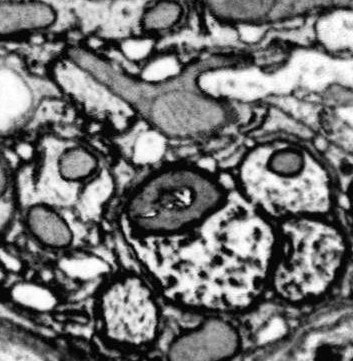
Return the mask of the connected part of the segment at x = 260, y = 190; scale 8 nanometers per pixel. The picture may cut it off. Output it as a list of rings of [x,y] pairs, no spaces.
[[[273,141],[273,143],[265,143],[265,145],[257,145],[255,149],[251,149],[245,159],[239,165],[239,185],[245,193],[245,197],[249,197],[249,201],[253,201],[253,205],[257,205],[267,217],[273,219],[283,219],[283,217],[291,217],[291,215],[311,215],[311,217],[319,217],[325,215],[333,209],[333,195],[331,195],[331,177],[325,171],[325,167],[307,151],[301,147],[301,155],[303,155],[303,167],[297,175],[281,175],[275,173],[271,169],[271,159],[275,153],[279,151],[299,151],[299,145],[287,143],[287,141]]]

